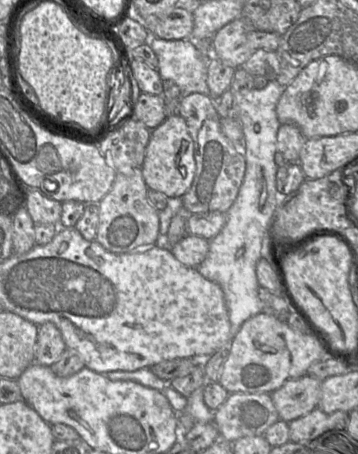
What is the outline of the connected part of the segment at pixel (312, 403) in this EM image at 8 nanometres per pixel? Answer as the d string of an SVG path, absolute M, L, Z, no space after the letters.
M304 375L287 380L282 387L272 392L272 401L279 419L289 423L317 408L322 381L311 375Z

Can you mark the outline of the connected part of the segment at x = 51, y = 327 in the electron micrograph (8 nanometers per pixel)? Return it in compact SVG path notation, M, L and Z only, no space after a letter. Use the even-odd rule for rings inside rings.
M46 322L38 327L35 349L35 362L43 366L51 366L57 362L67 346L60 330L52 322Z

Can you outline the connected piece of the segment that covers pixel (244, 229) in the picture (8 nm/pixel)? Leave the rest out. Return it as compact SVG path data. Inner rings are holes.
M276 80L269 81L263 89L251 89L238 105L233 101L233 115L239 121L244 137L244 178L234 203L226 212L224 227L210 240L207 257L196 267L203 277L222 288L232 339L246 320L262 312L256 265L264 256L269 226L281 205L281 195L276 188L278 166L274 155L277 152L277 132L281 125L276 105L284 88Z

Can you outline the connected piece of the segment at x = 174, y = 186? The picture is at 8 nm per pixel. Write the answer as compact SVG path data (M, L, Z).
M170 113L159 126L150 131L141 169L148 189L163 193L173 204L190 188L196 169L193 141L184 118L179 114Z

